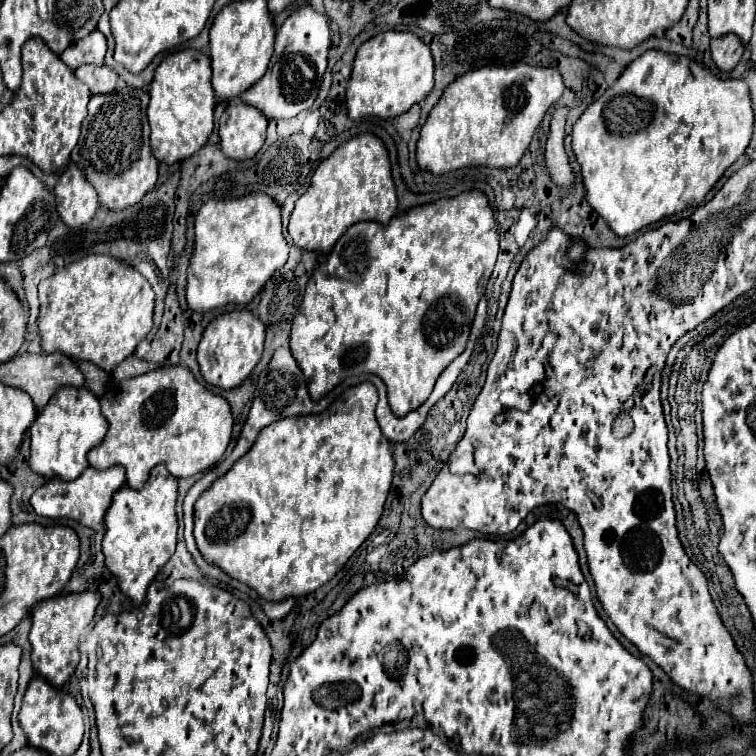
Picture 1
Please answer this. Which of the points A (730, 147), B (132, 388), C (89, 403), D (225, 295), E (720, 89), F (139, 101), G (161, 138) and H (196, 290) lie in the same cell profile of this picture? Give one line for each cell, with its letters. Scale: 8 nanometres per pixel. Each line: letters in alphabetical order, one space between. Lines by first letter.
A E
B
C
D H
F
G

